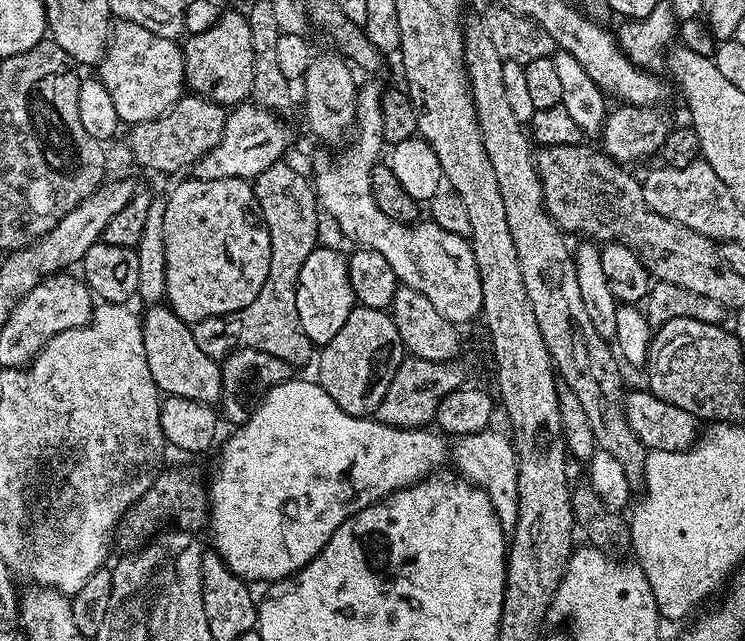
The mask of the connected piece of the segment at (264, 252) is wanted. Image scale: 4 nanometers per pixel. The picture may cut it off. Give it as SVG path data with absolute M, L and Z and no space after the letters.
M226 177L226 178L218 178L217 180L197 180L195 178L189 178L189 180L184 180L180 185L177 186L173 192L169 191L167 193L168 201L166 202L166 218L164 219L164 241L166 242L166 266L168 267L168 295L166 297L167 307L171 308L174 315L180 320L183 320L185 324L189 326L197 326L196 324L200 324L203 320L207 320L207 322L212 322L217 318L227 318L232 315L234 312L241 312L243 308L246 306L250 306L252 302L256 298L258 298L259 291L262 290L263 283L266 282L267 274L270 269L270 254L271 254L271 244L270 238L268 237L268 230L264 226L264 221L258 211L258 196L254 191L252 193L253 186L247 179L240 179L238 177Z

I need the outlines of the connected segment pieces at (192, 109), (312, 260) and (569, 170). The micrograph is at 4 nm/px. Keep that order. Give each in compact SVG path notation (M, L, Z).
M195 94L181 96L180 101L174 107L169 108L164 115L158 117L157 120L147 120L131 129L130 143L136 155L137 165L141 169L143 167L153 168L156 172L180 172L183 168L191 169L199 163L202 157L207 156L208 153L219 147L221 140L224 138L225 119L225 109L221 105L215 104L212 100Z
M317 246L306 262L302 263L301 272L297 275L298 322L314 346L323 346L342 330L346 318L354 307L352 287L348 278L348 261L339 256L332 248Z
M541 145L535 149L533 163L544 190L545 211L563 233L594 236L602 240L600 242L623 241L635 250L640 243L640 236L636 236L640 220L652 228L652 220L661 220L663 216L648 207L643 185L638 178L636 180L626 173L605 153L598 150L592 152L585 146Z

